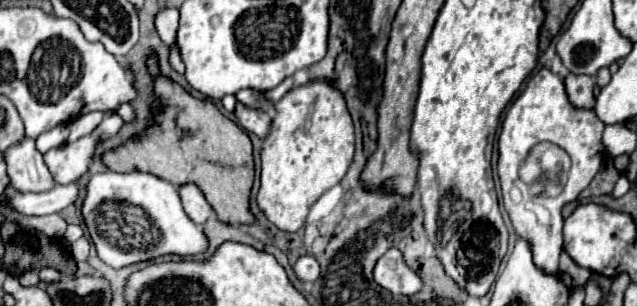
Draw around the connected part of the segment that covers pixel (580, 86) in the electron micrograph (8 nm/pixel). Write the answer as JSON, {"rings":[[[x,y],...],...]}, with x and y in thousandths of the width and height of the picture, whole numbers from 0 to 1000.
{"rings":[[[915,242],[887,248],[887,294],[890,294],[893,333],[900,333],[900,346],[906,346],[906,353],[928,359],[934,346],[931,288],[934,288],[934,268],[928,248],[915,248]]]}

